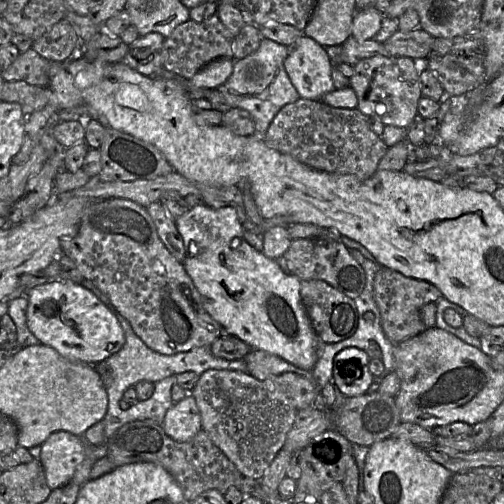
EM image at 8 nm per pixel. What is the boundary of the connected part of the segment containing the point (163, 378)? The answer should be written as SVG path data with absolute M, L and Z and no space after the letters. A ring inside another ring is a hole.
M85 279L81 282L81 286L93 292L109 308L109 310L117 317L125 334L125 344L118 352L111 355L106 360L92 365L95 366L96 371L101 376L103 386L108 395L107 413L102 420L105 424L106 440L122 425L128 422L151 420L158 425L162 425L167 410L174 404L171 390L176 383L176 380L172 375L187 371L201 375L203 372L210 369L248 372L243 359L225 360L217 358L212 354L210 347L207 346L201 346L187 352L179 352L171 355L153 351L135 334L129 322L117 311L112 303L109 302L107 296L95 287L93 282ZM143 380L155 384L153 395L147 400L137 402L127 410L122 409L120 407L120 401L123 399L124 392Z

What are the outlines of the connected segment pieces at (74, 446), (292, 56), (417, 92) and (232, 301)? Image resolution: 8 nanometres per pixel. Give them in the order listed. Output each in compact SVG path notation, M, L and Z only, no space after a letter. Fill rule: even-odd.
M67 431L52 433L40 446L41 463L50 489L71 482L77 467L84 460L81 437Z
M305 34L290 47L284 61L300 97L316 101L336 89L331 74L333 65L326 48Z
M374 56L364 58L353 66L354 73L349 79L351 88L358 98L357 109L367 117L373 117L384 125L408 128L418 115L417 105L423 96L419 80L420 66L408 57Z
M198 205L190 207L186 213L174 221L185 247L185 258L182 264L210 316L228 334L236 336L251 349L265 351L300 369L312 371L318 361L319 341L301 300L301 280L293 274L283 272L274 259L257 251L245 240L244 228L233 207L213 208Z

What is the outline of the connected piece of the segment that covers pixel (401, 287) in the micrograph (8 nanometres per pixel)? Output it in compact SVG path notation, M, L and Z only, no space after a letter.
M381 266L374 277L374 298L380 311L384 334L394 345L398 345L427 329L420 316L420 309L429 303L437 304L443 295L435 285L425 280L406 277L396 270Z

